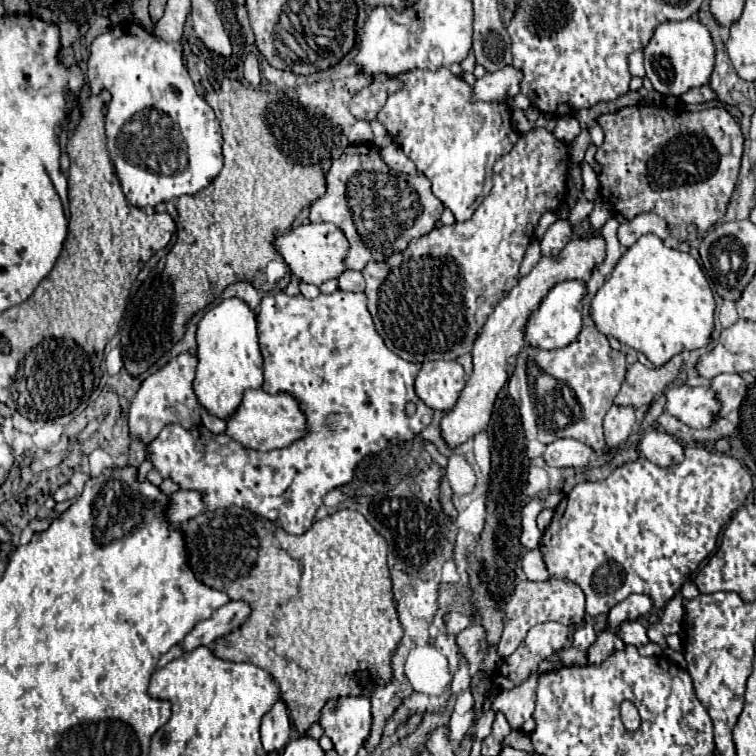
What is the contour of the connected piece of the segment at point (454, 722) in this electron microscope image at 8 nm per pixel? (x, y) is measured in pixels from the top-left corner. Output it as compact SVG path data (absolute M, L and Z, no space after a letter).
M452 713L452 719L450 719L450 731L448 731L448 739L454 743L454 741L460 741L464 737L464 733L468 731L468 725L464 721L464 715L458 715L458 713Z

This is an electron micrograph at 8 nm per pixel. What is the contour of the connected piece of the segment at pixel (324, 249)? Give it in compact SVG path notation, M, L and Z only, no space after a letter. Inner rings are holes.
M308 223L294 227L274 239L274 249L282 255L284 263L290 267L294 277L316 287L320 287L328 279L340 277L346 271L344 255L348 251L348 241L344 233L332 223Z

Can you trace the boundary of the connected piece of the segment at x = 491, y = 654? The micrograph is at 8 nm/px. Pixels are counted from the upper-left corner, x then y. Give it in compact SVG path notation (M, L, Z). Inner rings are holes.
M466 627L456 635L456 643L460 647L460 657L468 661L470 675L476 675L478 671L486 671L488 675L494 675L498 669L498 653L496 647L486 649L484 645L484 629L482 627Z

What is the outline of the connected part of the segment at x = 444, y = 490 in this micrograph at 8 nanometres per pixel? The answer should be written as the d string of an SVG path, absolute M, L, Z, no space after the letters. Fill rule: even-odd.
M446 473L440 479L440 503L442 503L442 509L446 511L446 517L450 517L450 519L456 519L458 517L458 511L452 505L452 489L448 485Z

